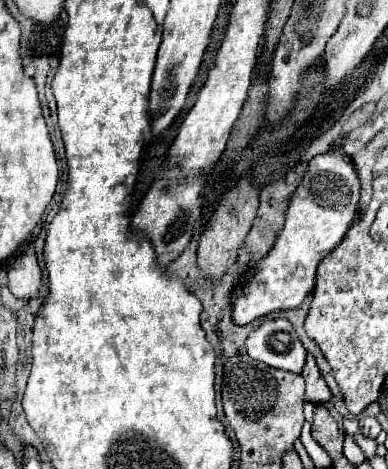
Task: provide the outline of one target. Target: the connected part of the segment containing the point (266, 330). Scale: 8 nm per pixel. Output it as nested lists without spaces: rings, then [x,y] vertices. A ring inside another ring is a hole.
[[[287,318],[265,320],[245,340],[247,354],[253,360],[265,362],[271,368],[289,370],[299,374],[305,364],[305,348],[299,342],[291,322]]]

